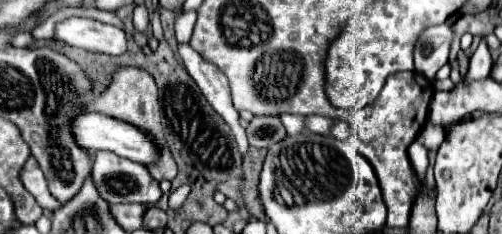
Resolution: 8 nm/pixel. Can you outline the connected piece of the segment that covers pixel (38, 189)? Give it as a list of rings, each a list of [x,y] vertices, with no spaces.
[[[31,156],[23,170],[21,170],[21,182],[23,186],[35,196],[35,200],[39,202],[41,208],[47,208],[47,210],[57,210],[61,204],[49,194],[49,188],[47,188],[47,182],[45,182],[45,176],[39,168],[39,164],[35,162],[35,158]]]

